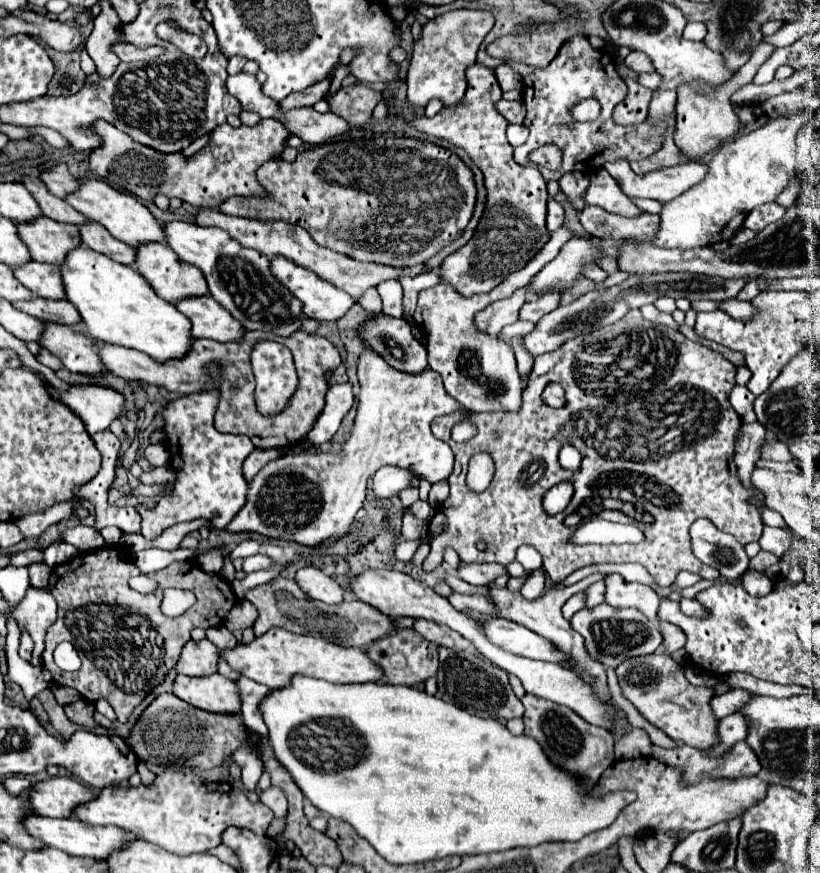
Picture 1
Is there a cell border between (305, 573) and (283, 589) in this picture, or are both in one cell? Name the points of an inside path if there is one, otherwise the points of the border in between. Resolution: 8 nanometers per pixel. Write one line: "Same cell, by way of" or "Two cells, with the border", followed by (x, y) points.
Two cells, with the border (294, 579), (299, 588), (309, 598), (320, 600), (325, 604), (342, 604), (343, 600), (346, 600), (347, 595)

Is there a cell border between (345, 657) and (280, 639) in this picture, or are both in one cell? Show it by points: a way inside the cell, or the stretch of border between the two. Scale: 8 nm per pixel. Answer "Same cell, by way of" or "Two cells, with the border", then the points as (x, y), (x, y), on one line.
Same cell, by way of (280, 638)

